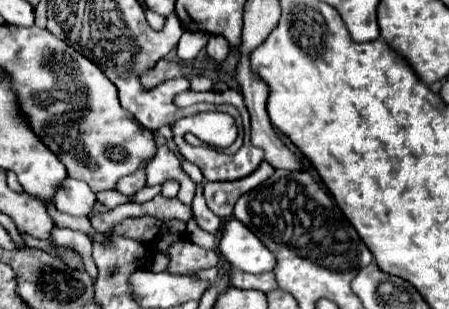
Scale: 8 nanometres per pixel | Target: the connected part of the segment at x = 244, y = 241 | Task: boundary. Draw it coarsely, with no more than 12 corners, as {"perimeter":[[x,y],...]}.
{"perimeter":[[235,217],[219,253],[239,271],[275,267],[273,253]]}

